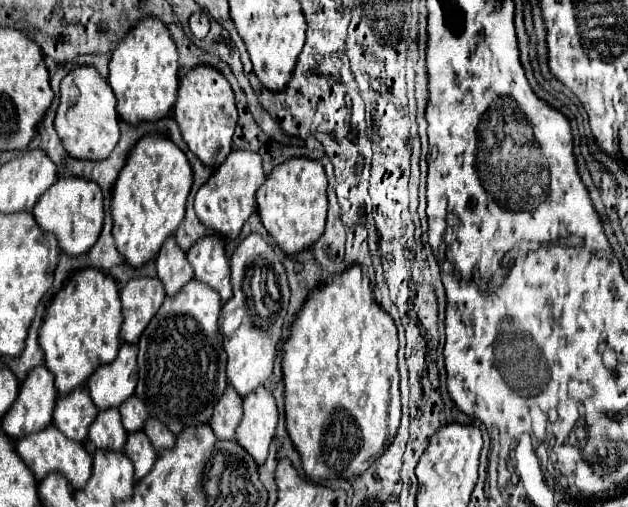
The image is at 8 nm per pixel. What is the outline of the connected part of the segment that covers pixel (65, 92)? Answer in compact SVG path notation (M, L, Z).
M75 66L61 80L55 130L63 142L63 148L79 160L103 160L119 142L119 114L115 110L115 96L95 66Z

